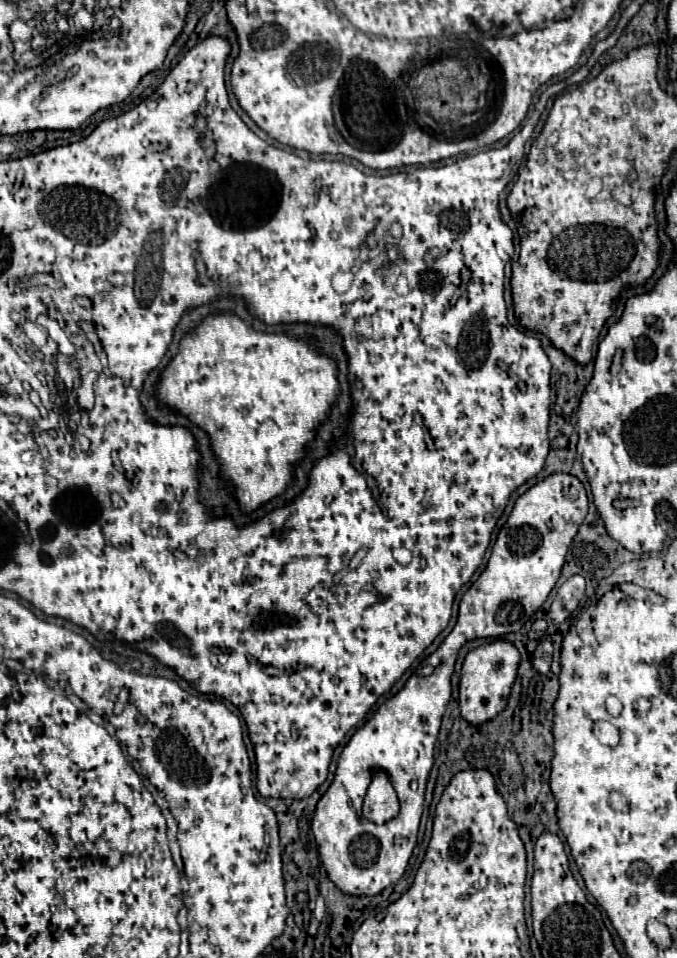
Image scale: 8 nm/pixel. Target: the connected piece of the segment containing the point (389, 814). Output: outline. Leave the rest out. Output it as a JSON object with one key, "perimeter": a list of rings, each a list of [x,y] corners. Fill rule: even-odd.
{"perimeter":[[[375,773],[375,779],[365,795],[363,815],[377,825],[383,825],[399,815],[399,797],[385,773]]]}

